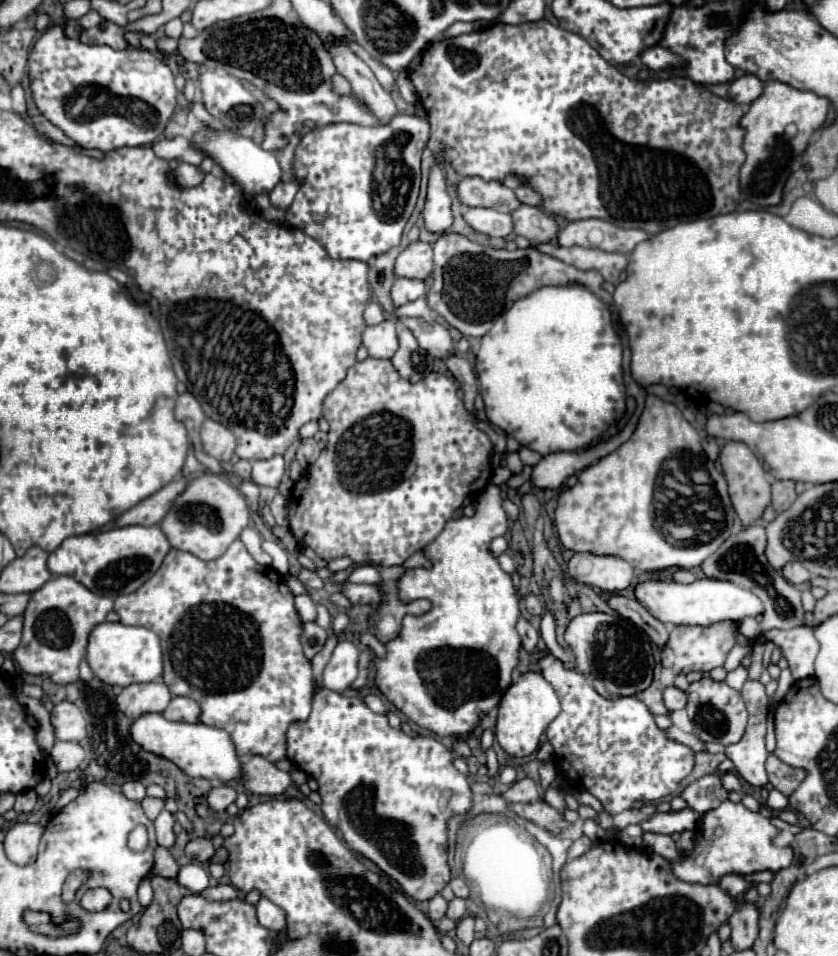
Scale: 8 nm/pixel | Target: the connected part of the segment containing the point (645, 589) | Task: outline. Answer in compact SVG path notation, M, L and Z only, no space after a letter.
M699 578L691 584L665 582L665 580L647 580L639 582L635 588L635 600L645 606L645 610L663 624L675 626L711 626L719 620L739 622L745 616L757 616L763 612L761 600L751 594L751 590L743 590L733 582L719 582L715 578Z

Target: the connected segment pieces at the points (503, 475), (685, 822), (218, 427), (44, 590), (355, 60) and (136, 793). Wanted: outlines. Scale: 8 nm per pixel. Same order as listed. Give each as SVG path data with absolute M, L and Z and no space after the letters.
M498 466L495 468L491 482L496 486L502 486L507 483L512 472L507 467Z
M685 808L681 812L665 812L665 814L653 814L647 820L641 822L641 828L645 832L661 832L661 834L673 834L673 832L685 832L699 828L699 822L703 822L703 816L691 808Z
M207 418L201 426L203 450L219 462L229 462L235 450L235 436L223 424Z
M55 576L51 578L45 586L41 586L27 610L25 610L25 626L23 626L23 638L21 638L21 644L19 648L13 652L13 660L19 664L19 668L27 674L47 674L51 676L53 682L57 684L71 684L79 678L79 662L85 658L85 652L87 652L87 640L89 640L89 632L105 622L105 616L111 612L113 608L113 600L107 598L107 596L99 596L91 590L87 590L81 582L77 582L75 578L71 576Z
M327 46L329 54L333 56L333 64L339 74L343 74L353 88L353 96L367 104L373 114L387 124L395 114L395 102L391 100L389 92L377 82L371 68L347 46Z
M127 782L123 786L123 794L129 798L129 800L143 800L145 798L145 786L141 782Z

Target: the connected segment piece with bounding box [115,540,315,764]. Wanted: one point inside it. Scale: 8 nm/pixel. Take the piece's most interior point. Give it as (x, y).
(244, 623)

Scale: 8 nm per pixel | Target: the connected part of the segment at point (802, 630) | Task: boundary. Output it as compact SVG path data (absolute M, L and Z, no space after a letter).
M795 626L791 630L771 630L763 632L763 636L781 646L795 680L813 676L813 662L819 650L819 642L815 640L813 630L809 626Z

